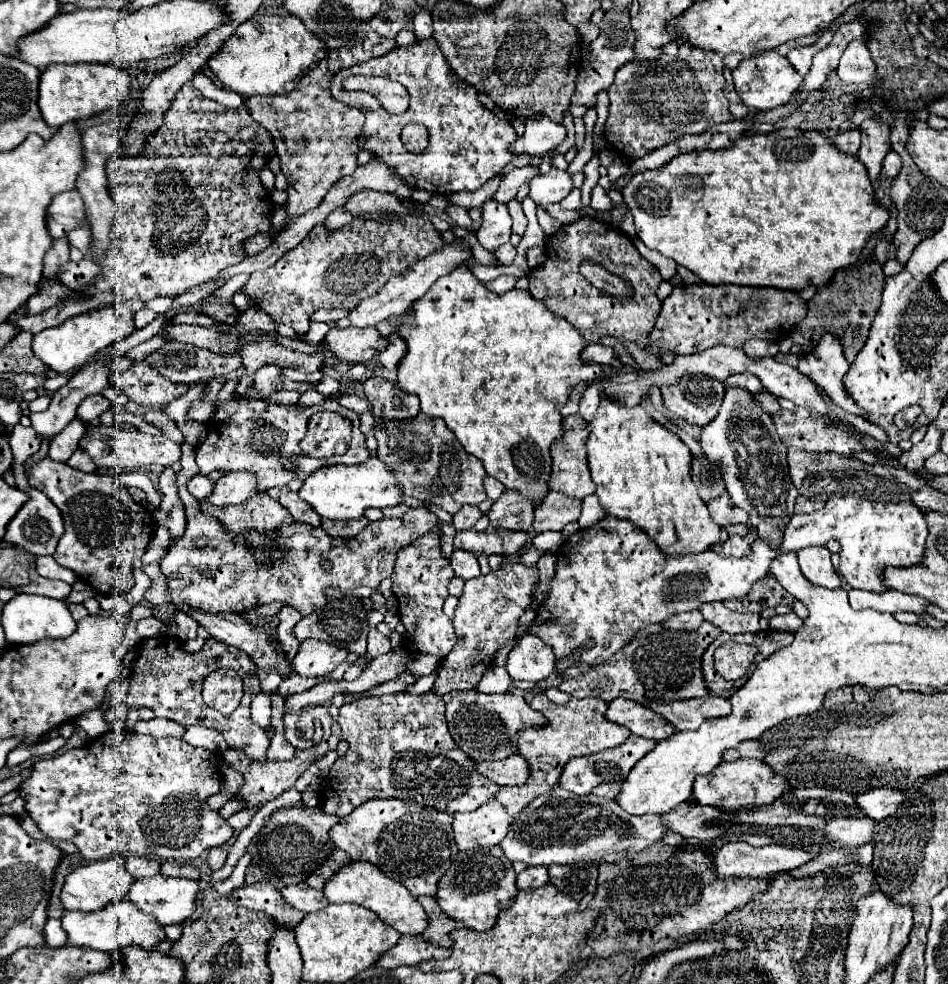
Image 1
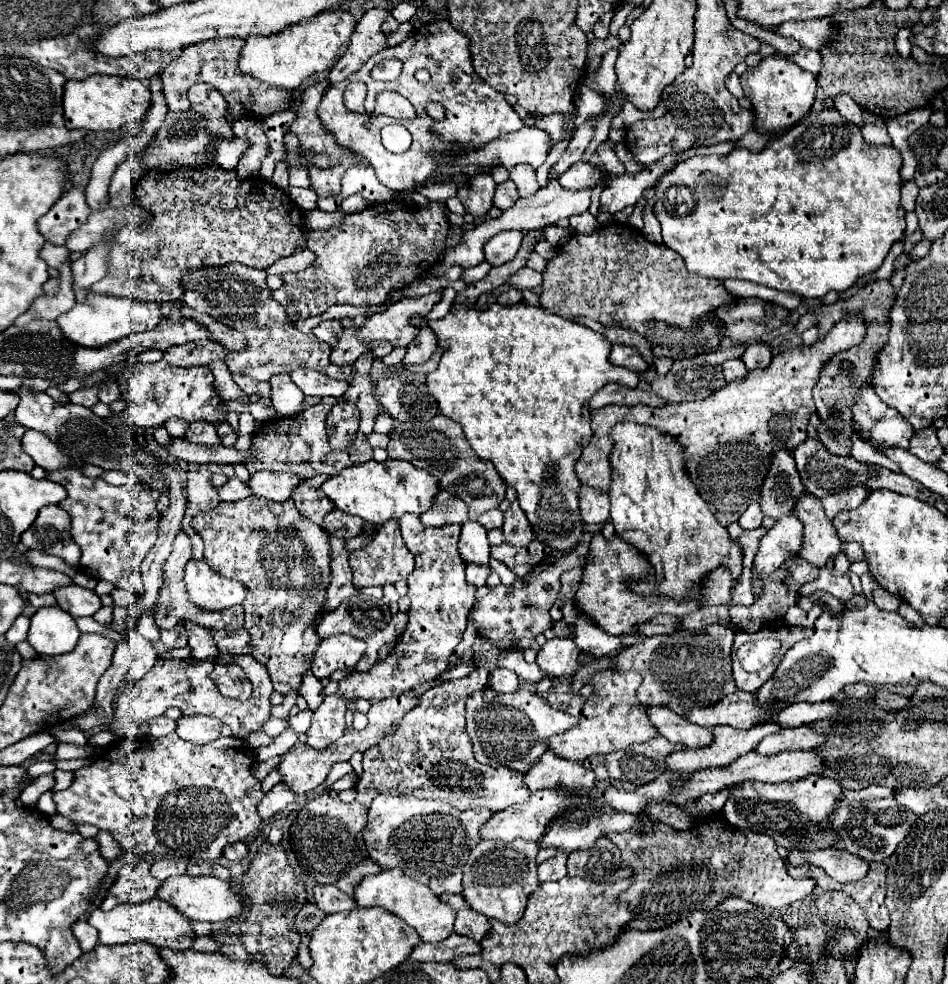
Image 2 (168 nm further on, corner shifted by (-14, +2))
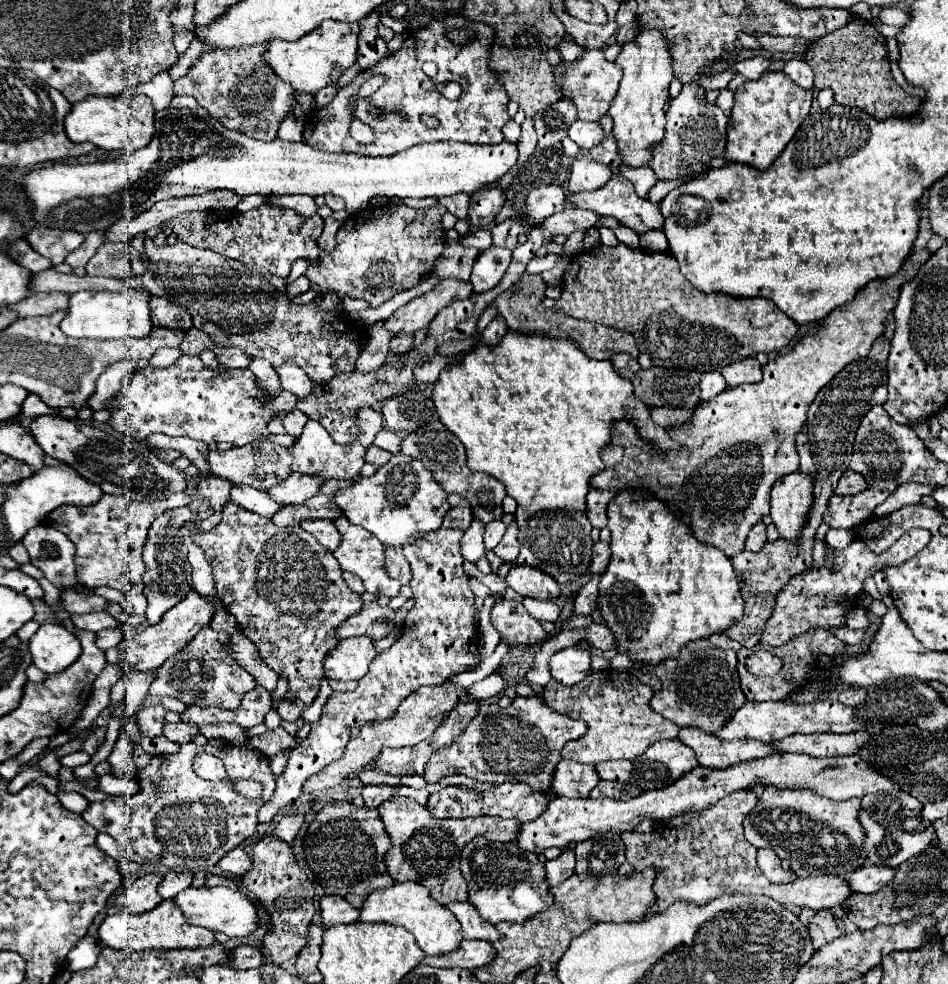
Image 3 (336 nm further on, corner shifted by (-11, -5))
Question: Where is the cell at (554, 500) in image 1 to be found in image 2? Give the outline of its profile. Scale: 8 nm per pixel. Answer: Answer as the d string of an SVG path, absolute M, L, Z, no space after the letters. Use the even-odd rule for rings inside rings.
M590 486L580 488L580 516L586 524L604 524L610 518L608 494Z

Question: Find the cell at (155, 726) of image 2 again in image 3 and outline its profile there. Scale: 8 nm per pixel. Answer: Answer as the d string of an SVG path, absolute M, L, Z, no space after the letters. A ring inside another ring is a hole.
M151 705L151 707L141 709L137 713L139 731L147 737L159 737L163 721L165 721L165 713L167 713L167 709L161 707L161 705Z

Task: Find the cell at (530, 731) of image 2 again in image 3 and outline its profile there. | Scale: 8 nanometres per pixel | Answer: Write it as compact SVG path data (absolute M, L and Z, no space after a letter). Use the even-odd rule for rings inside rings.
M535 695L535 697L515 697L513 705L507 709L501 709L495 703L483 701L479 707L477 717L467 725L461 737L457 737L449 747L443 747L437 751L437 755L429 759L427 769L425 769L425 781L427 783L437 783L439 779L447 775L467 775L475 781L489 781L489 783L507 783L507 781L525 781L533 789L545 791L549 789L549 779L553 779L553 771L557 763L561 761L561 749L567 741L579 739L587 731L585 721L571 719L567 715L561 715L553 711L551 707L545 705L545 701Z

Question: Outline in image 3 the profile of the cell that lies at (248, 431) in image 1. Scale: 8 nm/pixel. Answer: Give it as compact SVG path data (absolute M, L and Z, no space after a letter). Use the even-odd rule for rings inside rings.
M363 411L361 413L361 421L359 421L359 437L355 439L355 443L349 443L349 445L337 445L329 433L321 427L319 421L313 421L309 419L299 441L295 441L295 445L289 449L291 455L295 457L295 463L293 463L293 471L299 471L299 473L305 473L305 475L315 475L315 477L323 477L323 479L357 479L359 477L359 471L365 463L365 451L367 447L373 443L375 435L379 433L381 429L381 415L375 413L371 415L373 411Z

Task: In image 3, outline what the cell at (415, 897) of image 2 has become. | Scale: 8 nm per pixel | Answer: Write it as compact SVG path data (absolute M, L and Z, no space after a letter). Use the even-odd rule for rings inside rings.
M407 881L407 883L395 883L389 889L377 889L373 891L363 909L361 909L361 921L365 923L391 923L391 925L401 925L407 931L411 931L417 939L417 945L425 955L445 955L451 951L457 951L459 943L463 941L461 935L461 923L457 917L437 903L431 897L431 891L419 883Z

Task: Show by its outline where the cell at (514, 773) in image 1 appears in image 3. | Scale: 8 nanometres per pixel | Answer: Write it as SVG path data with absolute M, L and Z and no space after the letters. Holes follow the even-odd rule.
M563 759L553 773L553 783L551 783L551 787L545 795L549 799L553 799L553 795L559 795L559 797L589 797L591 789L599 781L601 779L599 779L593 765L583 765L583 763L577 763L577 761Z

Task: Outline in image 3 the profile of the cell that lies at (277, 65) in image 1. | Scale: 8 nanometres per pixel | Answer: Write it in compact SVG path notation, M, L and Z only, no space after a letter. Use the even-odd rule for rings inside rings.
M325 21L315 31L297 41L269 43L265 59L283 81L293 85L293 89L315 95L319 89L335 83L343 75L343 71L357 61L359 31L359 23Z

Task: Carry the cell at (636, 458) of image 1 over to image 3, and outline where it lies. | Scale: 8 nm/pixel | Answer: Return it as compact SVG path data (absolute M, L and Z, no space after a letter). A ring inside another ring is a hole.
M625 489L619 491L615 495L615 499L609 503L609 525L611 529L611 563L607 567L607 571L603 573L601 581L599 581L599 597L597 597L597 605L599 611L605 619L605 625L613 631L613 635L617 635L617 653L627 653L635 663L663 663L669 657L679 657L679 651L689 643L689 641L697 641L697 639L709 639L715 633L725 633L731 625L739 623L743 617L743 597L739 593L739 581L737 581L737 573L731 565L731 561L717 549L705 543L699 543L691 531L689 525L681 523L673 511L669 511L665 507L663 501L657 501L655 495L647 493L647 491L639 491L639 489Z

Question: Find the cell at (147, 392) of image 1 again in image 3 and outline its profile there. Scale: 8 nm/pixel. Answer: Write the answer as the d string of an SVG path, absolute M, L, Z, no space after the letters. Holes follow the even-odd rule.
M181 355L171 367L159 369L153 365L147 365L143 369L137 369L129 377L123 379L123 385L119 393L107 401L107 411L111 413L111 419L107 421L115 431L131 435L135 439L147 439L151 433L165 433L169 437L191 437L203 443L231 443L235 447L243 447L251 441L265 439L269 433L267 423L275 419L279 413L287 415L295 409L297 397L289 395L289 391L281 389L275 397L267 395L257 385L257 377L249 369L209 369L203 365L203 361L195 355Z

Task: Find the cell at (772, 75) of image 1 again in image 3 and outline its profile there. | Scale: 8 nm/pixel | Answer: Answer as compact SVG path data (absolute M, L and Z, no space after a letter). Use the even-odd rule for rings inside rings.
M765 73L757 81L747 81L735 91L735 105L727 123L725 159L729 163L745 163L749 167L767 169L795 131L809 115L811 91L793 83L785 73Z

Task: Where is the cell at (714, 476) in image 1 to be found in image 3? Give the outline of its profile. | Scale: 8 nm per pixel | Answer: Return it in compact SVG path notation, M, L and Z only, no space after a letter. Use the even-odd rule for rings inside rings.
M915 249L901 271L897 275L891 275L887 279L879 279L863 287L851 303L845 307L833 309L815 331L809 331L793 351L787 355L771 359L763 367L763 381L753 385L739 385L733 389L721 391L717 397L713 397L707 403L701 403L695 409L695 415L691 423L679 427L679 429L667 429L667 433L683 445L683 449L659 453L653 451L649 445L645 445L635 427L631 423L619 421L613 431L611 447L607 445L603 449L603 463L605 471L593 477L591 487L593 489L607 489L607 491L621 491L621 489L645 489L651 491L657 499L677 501L685 513L691 517L691 527L701 543L719 547L729 559L745 549L745 539L753 523L761 521L769 513L769 491L773 483L783 477L785 473L793 473L799 467L799 455L795 451L795 435L801 431L807 409L817 397L817 393L853 359L867 357L873 341L885 333L885 317L895 309L895 303L899 299L901 285L909 279L917 277L917 271L923 263L927 263L931 257L931 251L927 249Z

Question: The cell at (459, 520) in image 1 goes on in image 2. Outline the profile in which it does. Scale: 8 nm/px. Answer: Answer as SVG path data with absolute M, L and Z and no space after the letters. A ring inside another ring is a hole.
M488 510L484 512L484 516L478 518L478 522L486 528L486 530L492 530L492 528L500 528L502 526L502 510Z

